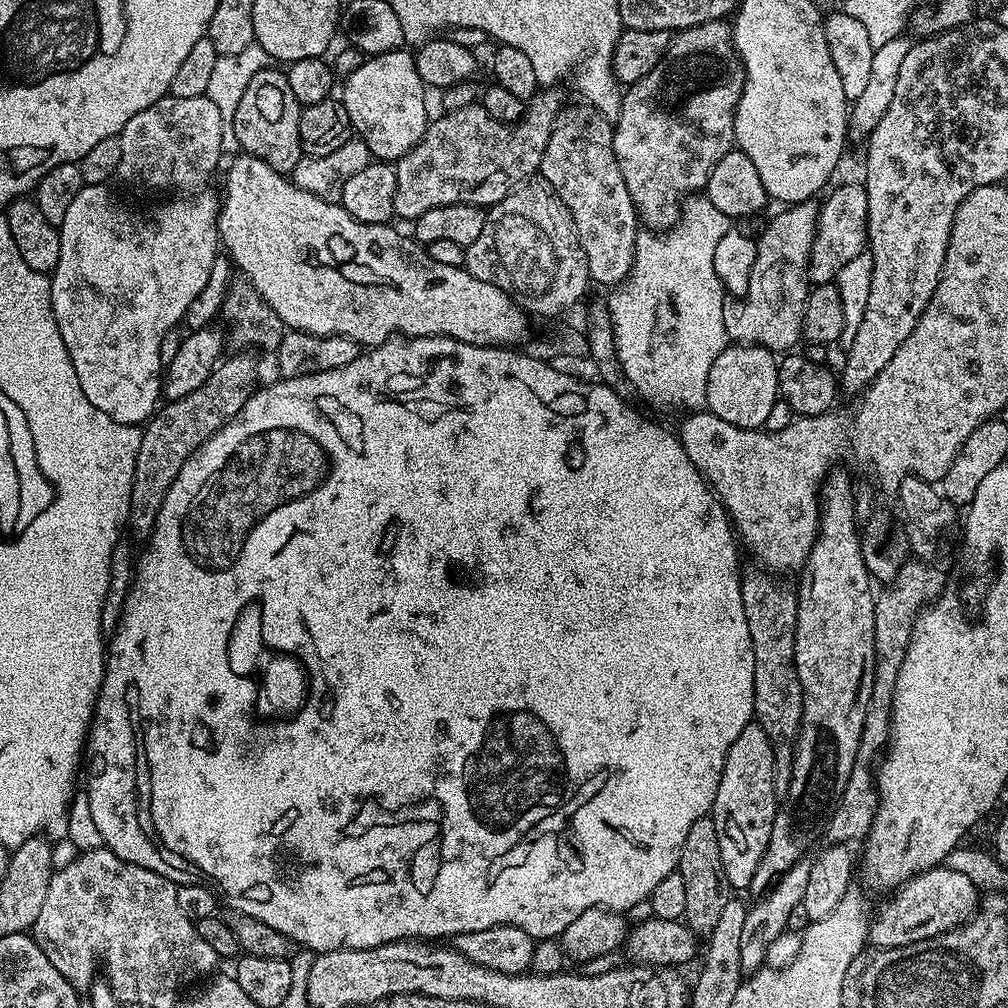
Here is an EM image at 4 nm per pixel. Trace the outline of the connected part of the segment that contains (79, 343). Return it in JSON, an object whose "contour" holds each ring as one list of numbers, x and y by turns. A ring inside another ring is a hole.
{"contour":[[85,184,84,189,74,198,74,202,66,209,66,218,58,225,60,230,60,257,58,266,50,274,52,281,52,318,55,331,66,342,66,350,70,362,74,366,74,374,78,374,78,383,82,385,82,394,90,398,94,406,102,414,106,414,114,422,130,424,133,426,143,425,152,419,157,411,158,403,162,396,162,365,159,360,159,347,166,332,175,329,181,323,190,310,190,302,198,298,202,286,206,286,206,278,210,278,210,270,214,266,214,258,221,247,220,242,220,200,211,190,201,191,191,198,174,198,169,204,160,204,157,208,148,208,145,212,135,212,127,208,114,193,111,187,103,184]]}

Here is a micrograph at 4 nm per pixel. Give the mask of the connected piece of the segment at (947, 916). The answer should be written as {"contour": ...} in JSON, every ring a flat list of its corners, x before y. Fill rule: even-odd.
{"contour":[[947,866,928,868,895,889,892,901,870,920,867,939,877,948,901,948,929,940,965,924,982,899,976,884],[873,940,873,941,872,941]]}

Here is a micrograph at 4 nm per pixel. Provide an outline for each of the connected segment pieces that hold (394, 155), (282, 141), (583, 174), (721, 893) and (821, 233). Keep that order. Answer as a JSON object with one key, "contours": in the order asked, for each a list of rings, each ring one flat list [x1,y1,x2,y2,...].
{"contours":[[[411,51,369,55,343,84,342,103,346,114,350,114,353,133,366,142,369,153,377,161,401,160,420,141,429,126,430,115,424,101,426,85,419,77]],[[269,66,263,68,254,78,250,78,250,86,242,93,242,102,238,102,238,110,234,110,234,134,238,138,240,148,247,155,266,162,274,170,291,174,294,166,298,166,302,149,300,146,300,113,302,105,294,98,294,90,290,90,290,82,283,71]],[[579,103,573,108,565,107,557,116,550,134,550,142,546,142,546,154,542,154,539,175,556,191,558,198,564,203,564,209,574,222,576,232,580,236,580,245,586,254,589,277,595,283,597,280,600,284,608,284,607,286,619,286,627,278,634,262,638,235,636,207,630,198,630,190,626,190,622,170,618,170,618,160,612,145,614,124,589,103]],[[711,815,698,818,698,822,690,826,690,834,686,834,686,842,682,842,680,847,678,873,686,890,686,906,682,919,693,932,708,934,712,927,717,925,718,914,730,897,718,850,718,830,714,830]],[[863,183,834,188,823,197,824,205,821,203,818,208,816,237,808,259,808,279,813,285,833,283,842,266,861,255,868,243,868,199]]]}

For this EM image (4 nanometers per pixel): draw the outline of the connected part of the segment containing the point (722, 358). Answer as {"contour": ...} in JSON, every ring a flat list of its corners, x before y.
{"contour":[[733,343,714,358,714,366,710,366,710,378,706,382,706,408,713,412,722,422,730,422,739,428,763,429,770,410,776,405,780,387,778,386,777,357,769,348,761,348,758,344]]}

